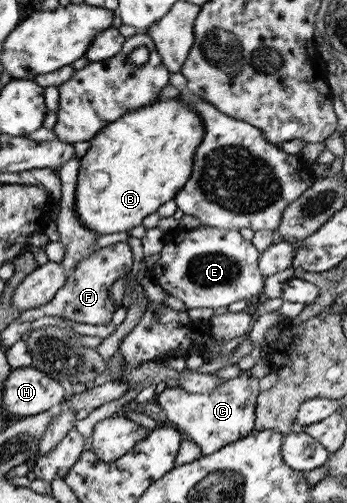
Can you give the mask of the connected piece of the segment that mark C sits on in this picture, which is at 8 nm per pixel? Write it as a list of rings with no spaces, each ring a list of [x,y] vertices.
[[[242,373],[240,376],[231,379],[225,379],[218,387],[215,387],[209,394],[188,394],[181,387],[165,387],[158,398],[156,404],[161,407],[167,420],[172,423],[176,430],[185,432],[187,438],[199,446],[201,456],[213,454],[218,448],[239,440],[254,429],[254,408],[257,396],[260,394],[257,387],[258,378]]]

